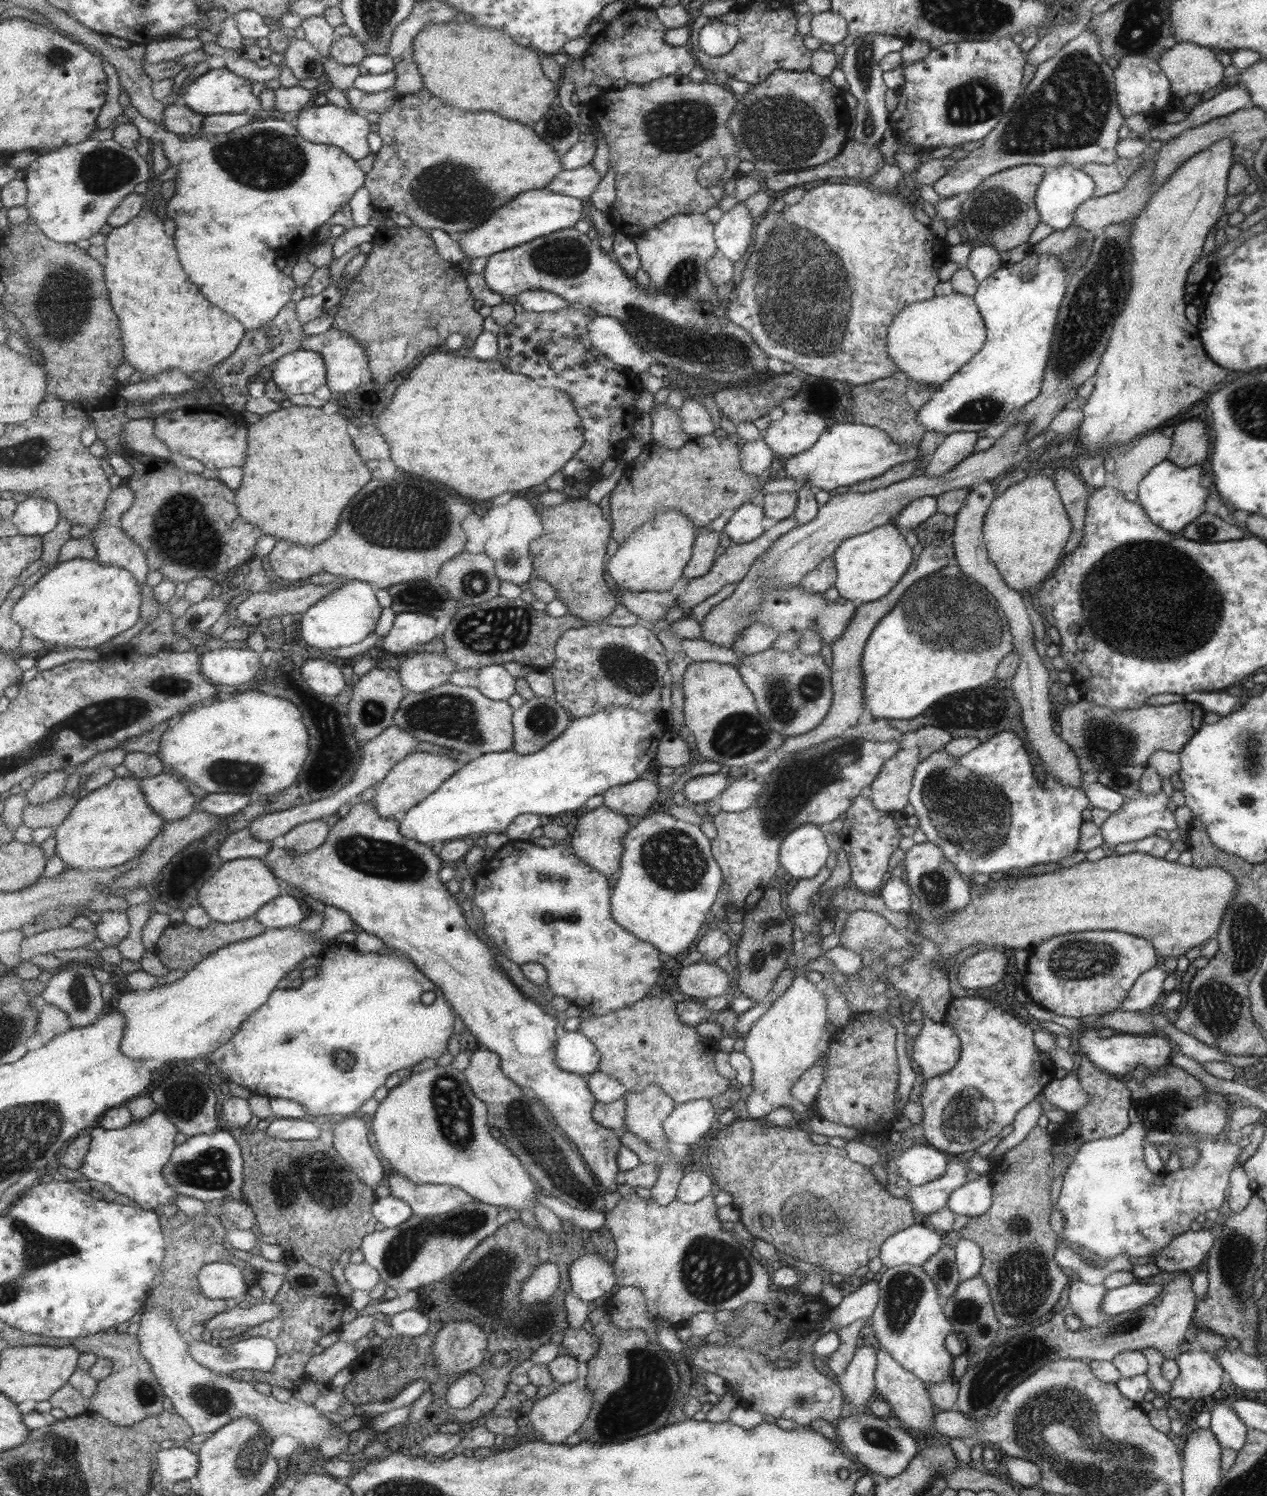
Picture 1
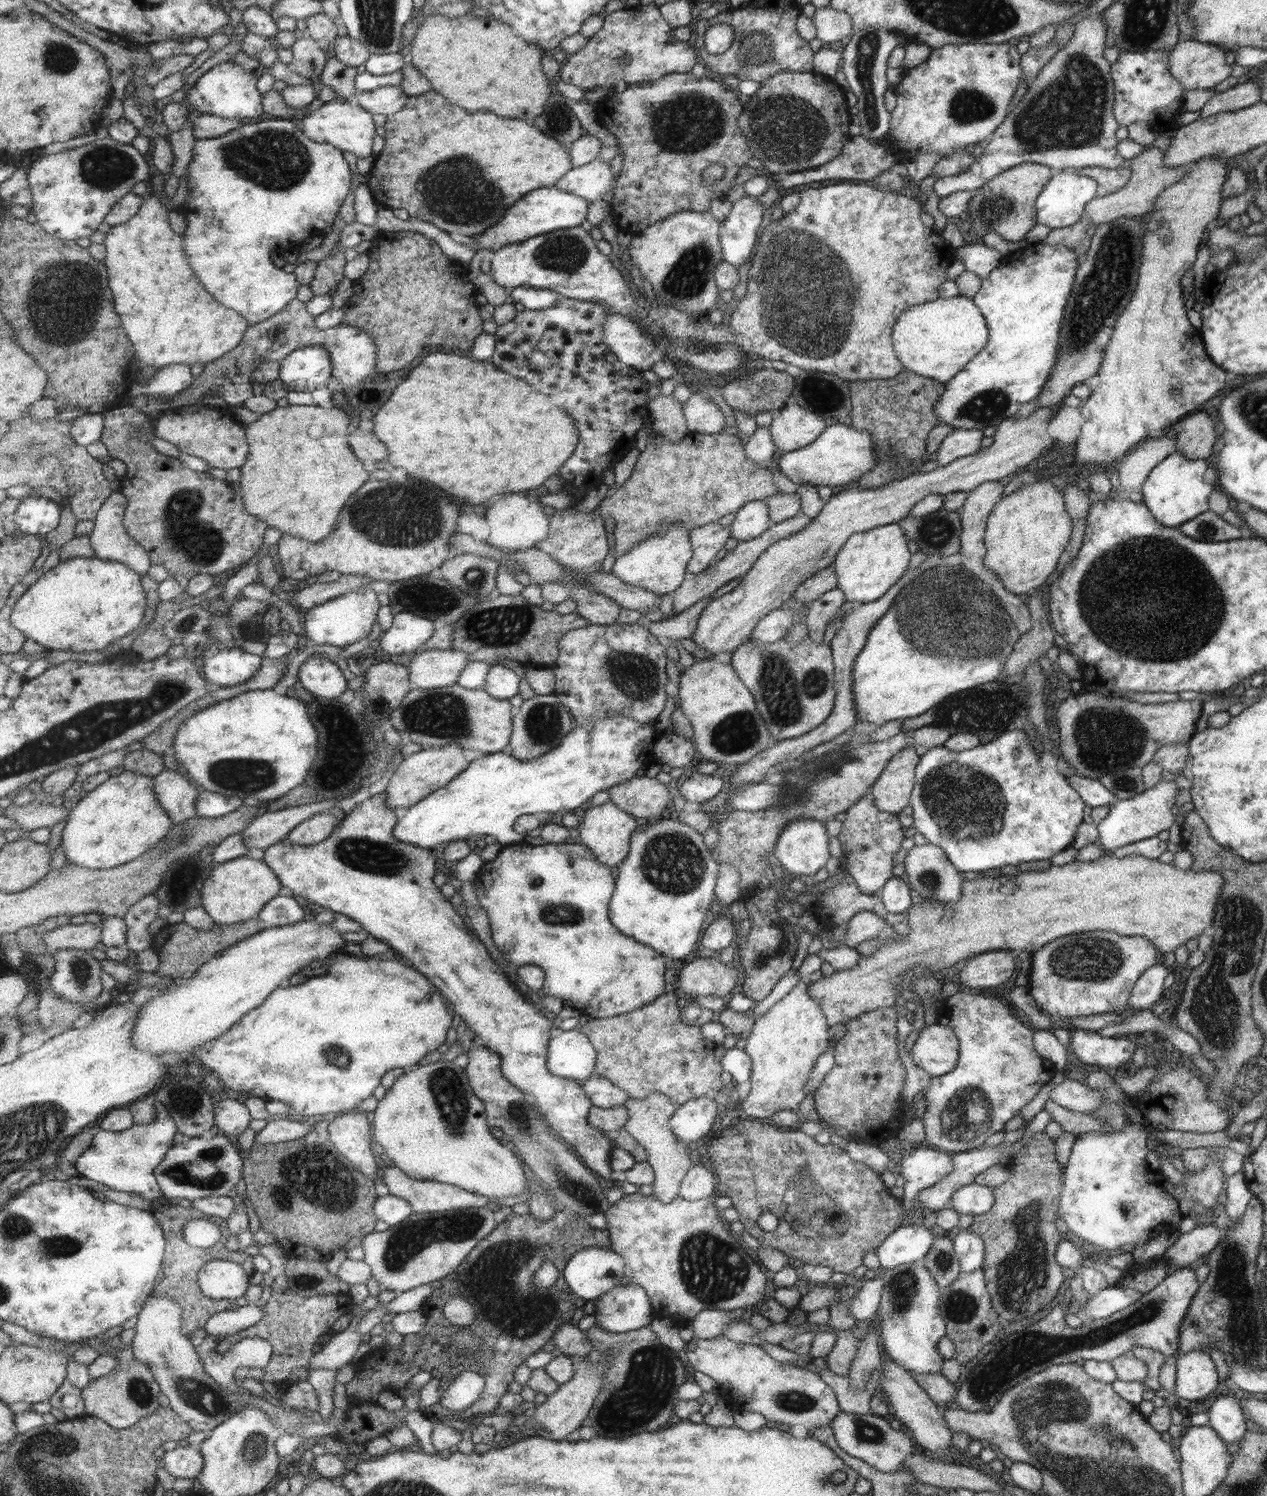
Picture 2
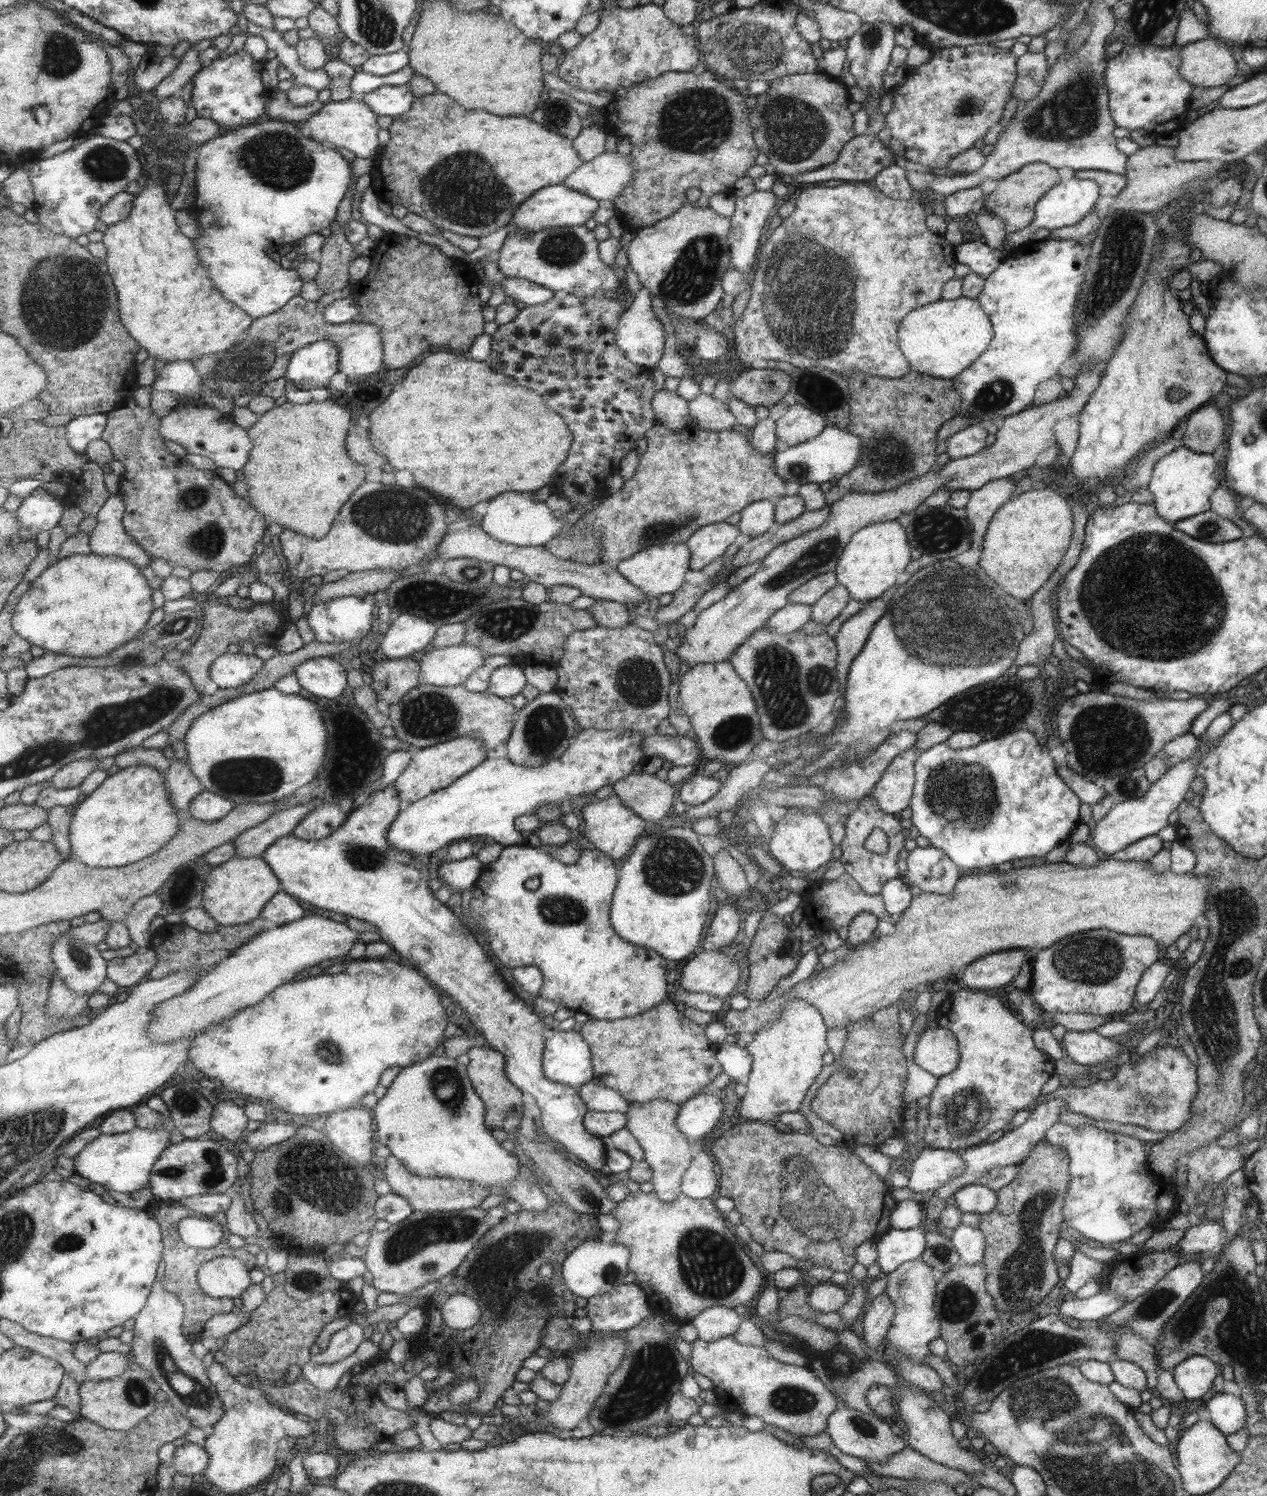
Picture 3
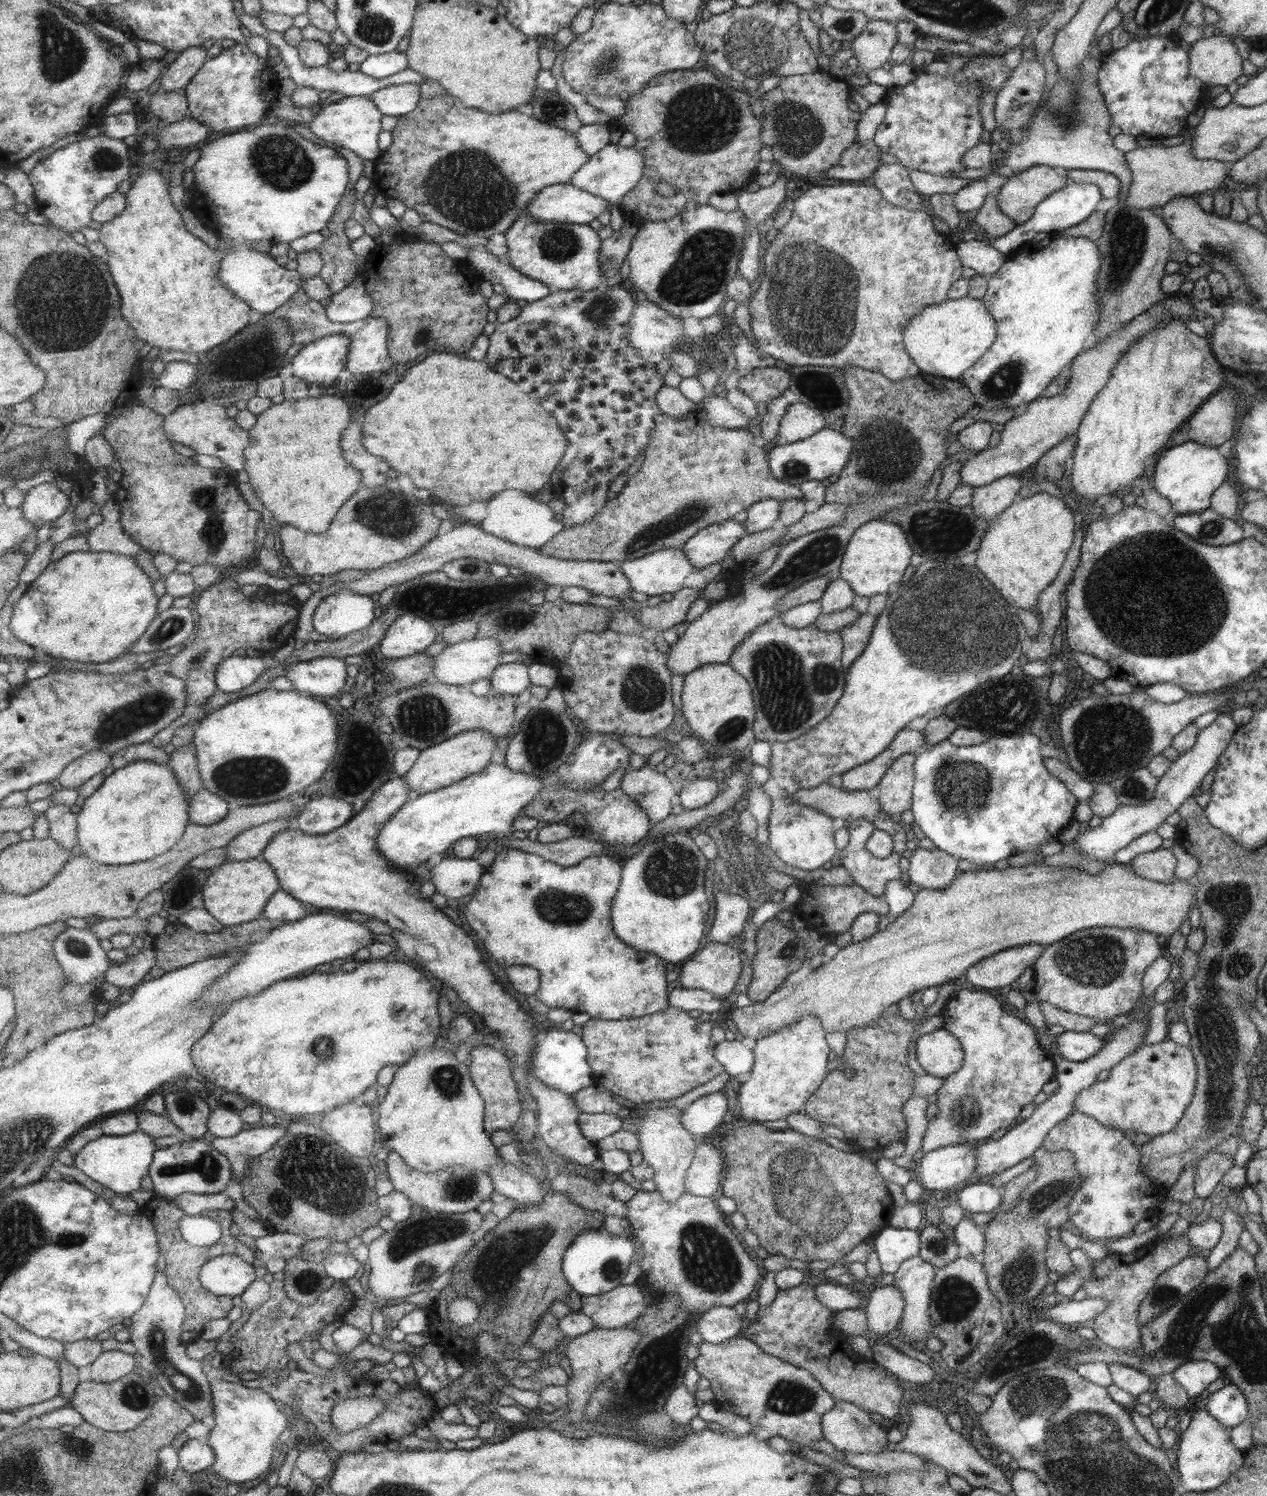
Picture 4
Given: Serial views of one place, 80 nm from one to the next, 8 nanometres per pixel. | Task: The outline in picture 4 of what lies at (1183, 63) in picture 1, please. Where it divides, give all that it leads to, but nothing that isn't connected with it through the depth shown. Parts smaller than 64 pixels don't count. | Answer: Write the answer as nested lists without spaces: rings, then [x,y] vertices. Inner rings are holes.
[[[1213,34],[1193,43],[1187,51],[1189,72],[1207,86],[1225,86],[1241,76],[1241,58],[1225,35]]]

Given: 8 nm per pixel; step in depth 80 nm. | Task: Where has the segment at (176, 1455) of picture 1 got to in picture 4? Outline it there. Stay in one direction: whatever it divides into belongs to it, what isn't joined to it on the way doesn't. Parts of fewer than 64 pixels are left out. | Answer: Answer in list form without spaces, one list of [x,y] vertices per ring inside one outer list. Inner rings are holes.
[[[188,1439],[178,1455],[179,1466],[187,1473],[207,1470],[215,1464],[217,1458],[214,1448],[202,1439]]]

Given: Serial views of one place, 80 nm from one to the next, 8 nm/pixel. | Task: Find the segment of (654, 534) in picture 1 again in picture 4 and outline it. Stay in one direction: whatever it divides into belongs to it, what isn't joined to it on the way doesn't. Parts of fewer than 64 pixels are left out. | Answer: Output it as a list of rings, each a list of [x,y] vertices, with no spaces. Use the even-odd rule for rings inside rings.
[[[669,548],[625,562],[621,568],[631,583],[633,594],[644,598],[683,590],[694,566],[687,560],[684,549]]]

